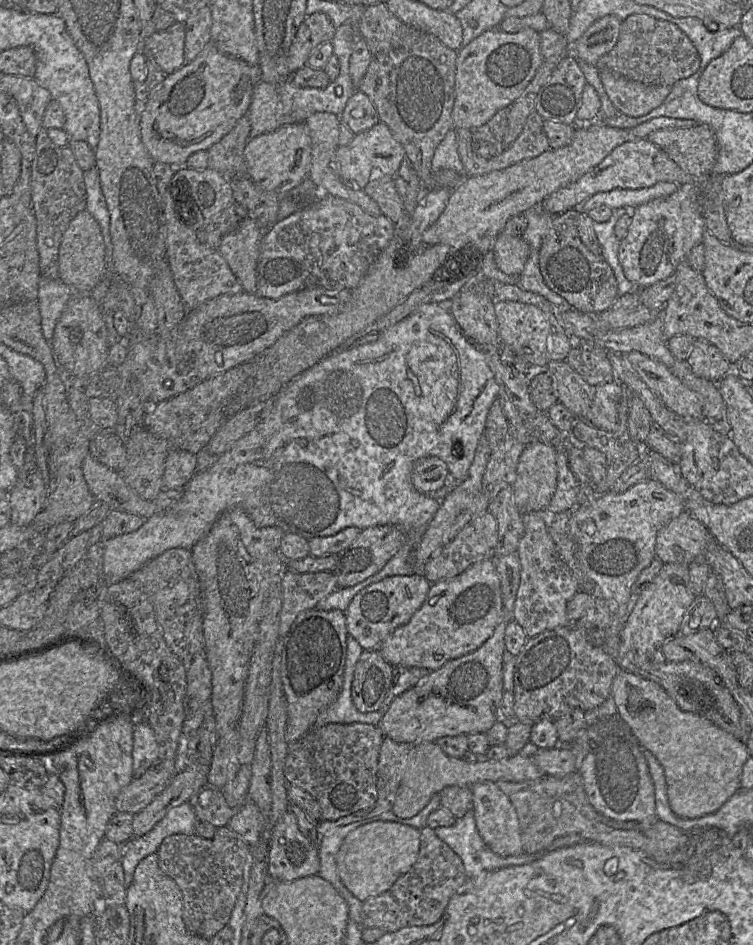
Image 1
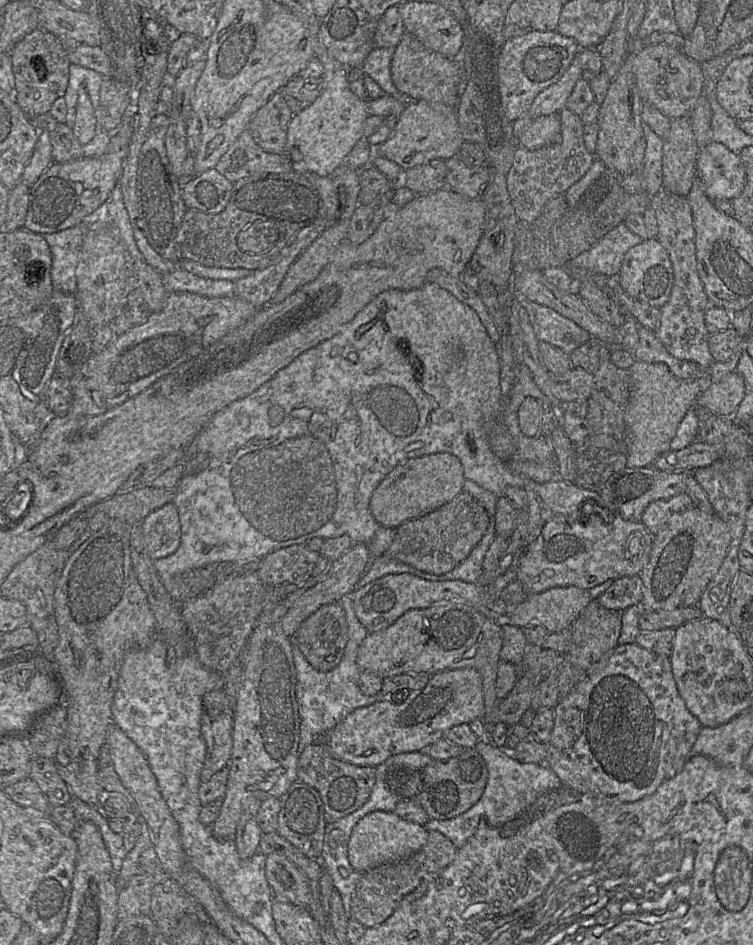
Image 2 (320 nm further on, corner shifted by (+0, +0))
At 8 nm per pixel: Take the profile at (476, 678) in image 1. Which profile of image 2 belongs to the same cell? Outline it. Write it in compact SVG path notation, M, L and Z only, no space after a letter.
M473 668L444 670L432 674L423 689L412 690L401 703L378 700L355 709L326 734L325 741L334 758L357 766L377 767L396 754L427 752L449 729L482 720L484 710L481 674Z

